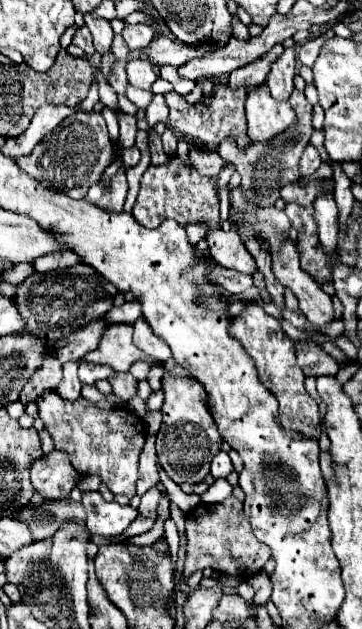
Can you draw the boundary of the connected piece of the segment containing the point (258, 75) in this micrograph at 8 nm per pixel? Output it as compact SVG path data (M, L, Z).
M275 45L271 51L267 51L257 61L253 61L249 65L243 65L243 67L239 67L235 71L231 71L229 73L229 85L231 87L261 85L267 79L267 75L269 75L269 69L273 65L273 59L277 59L281 53L283 53L283 45Z

